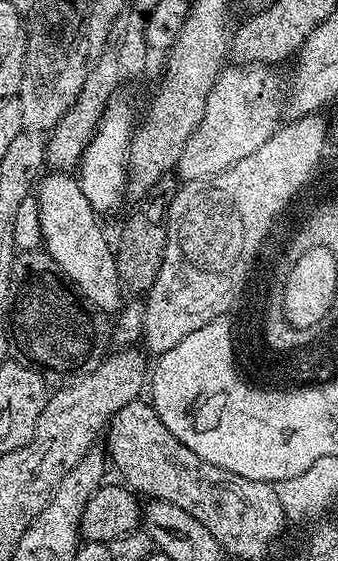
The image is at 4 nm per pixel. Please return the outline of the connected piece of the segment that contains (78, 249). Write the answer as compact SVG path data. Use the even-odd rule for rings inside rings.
M67 172L47 173L42 175L37 186L45 253L94 309L108 316L114 315L125 305L125 290L119 280L115 250L112 243L111 246L107 243L103 226L99 223L100 215L89 204L89 200L85 200L78 177Z

